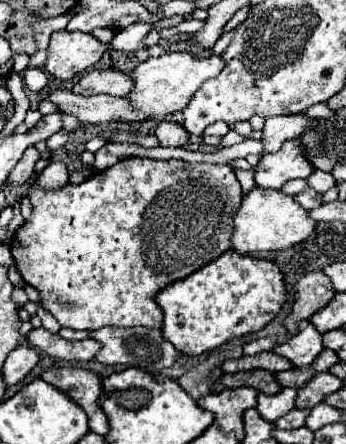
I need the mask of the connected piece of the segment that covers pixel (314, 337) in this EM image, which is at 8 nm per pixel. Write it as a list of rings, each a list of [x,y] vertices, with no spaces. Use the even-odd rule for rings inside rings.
[[[301,320],[297,324],[297,330],[299,332],[291,336],[285,344],[277,344],[273,352],[283,358],[289,358],[293,366],[309,366],[317,358],[317,354],[323,350],[321,334],[307,320]]]

